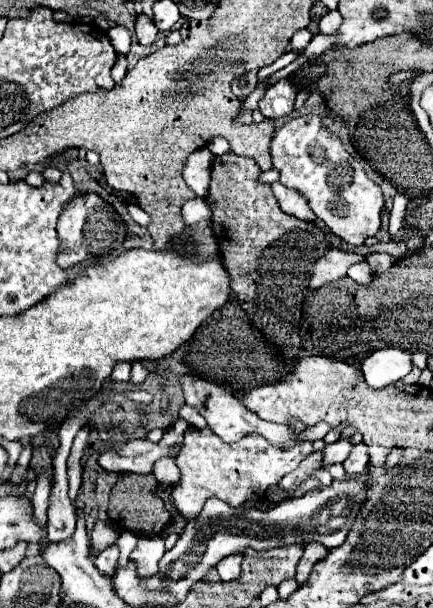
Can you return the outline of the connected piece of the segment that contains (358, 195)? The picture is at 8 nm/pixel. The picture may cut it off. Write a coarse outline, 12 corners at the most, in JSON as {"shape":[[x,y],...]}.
{"shape":[[319,114],[275,128],[279,182],[335,236],[381,226],[381,188]]}

